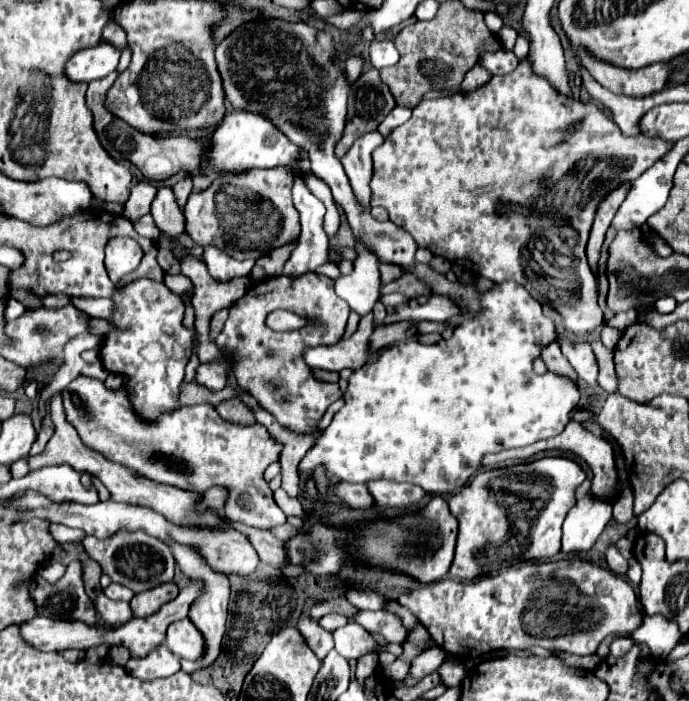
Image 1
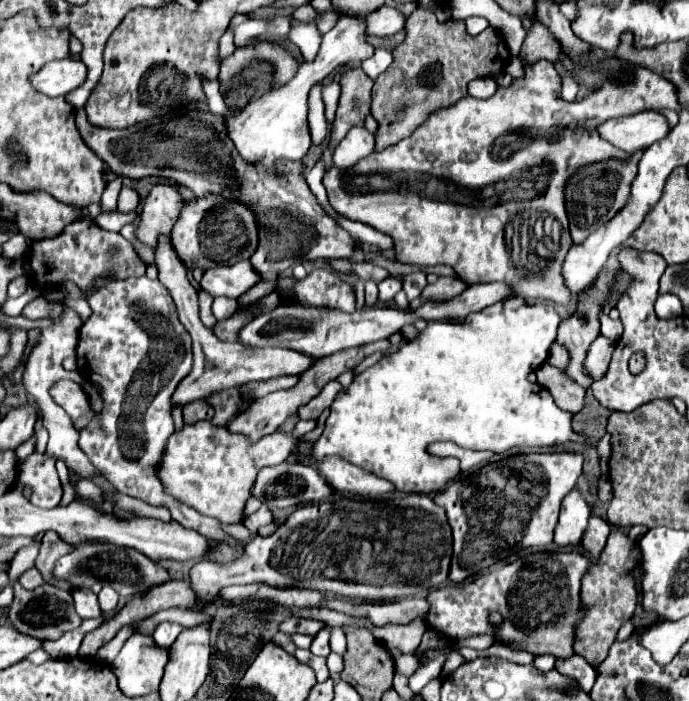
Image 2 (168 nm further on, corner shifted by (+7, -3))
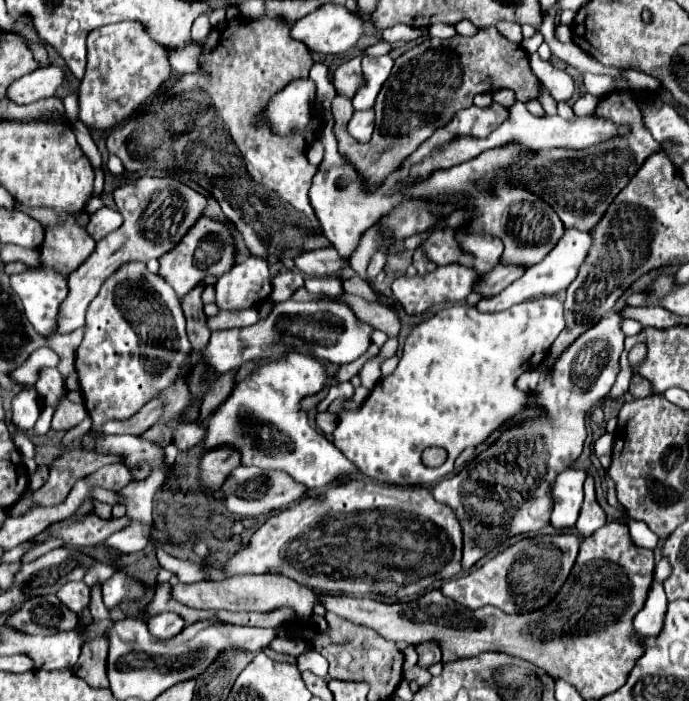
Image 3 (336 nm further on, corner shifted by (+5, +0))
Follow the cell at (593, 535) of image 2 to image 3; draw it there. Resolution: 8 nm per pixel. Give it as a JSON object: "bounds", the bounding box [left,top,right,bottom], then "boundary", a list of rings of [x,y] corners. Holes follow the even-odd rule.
{"bounds":[576,475,606,537],"boundary":[[[588,475],[586,483],[584,483],[584,505],[576,523],[576,531],[580,537],[590,537],[594,535],[596,529],[600,529],[606,523],[606,513],[602,511],[602,507],[596,501],[596,493],[594,493],[594,481]]]}

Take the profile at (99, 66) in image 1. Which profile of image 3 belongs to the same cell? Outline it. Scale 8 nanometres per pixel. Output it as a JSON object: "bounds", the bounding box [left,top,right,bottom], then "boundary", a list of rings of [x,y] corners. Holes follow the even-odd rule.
{"bounds":[8,65,64,105],"boundary":[[[46,65],[20,77],[8,89],[8,99],[18,105],[30,105],[34,101],[54,97],[56,91],[62,87],[62,83],[64,83],[64,69],[56,65]]]}

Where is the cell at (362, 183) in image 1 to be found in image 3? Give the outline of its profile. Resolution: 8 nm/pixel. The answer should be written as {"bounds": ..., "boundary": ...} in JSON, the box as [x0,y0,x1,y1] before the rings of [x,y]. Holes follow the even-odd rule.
{"bounds":[346,109,374,143],"boundary":[[[372,109],[364,111],[364,113],[354,111],[346,129],[348,129],[348,135],[356,141],[360,141],[360,143],[370,141],[370,135],[374,131],[374,111]]]}

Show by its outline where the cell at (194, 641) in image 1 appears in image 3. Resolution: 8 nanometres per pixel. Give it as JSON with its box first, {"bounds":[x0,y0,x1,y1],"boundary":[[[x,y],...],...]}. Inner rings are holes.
{"bounds":[148,613,184,641],"boundary":[[[160,613],[148,621],[148,631],[162,641],[176,637],[180,629],[184,629],[184,619],[176,613]]]}

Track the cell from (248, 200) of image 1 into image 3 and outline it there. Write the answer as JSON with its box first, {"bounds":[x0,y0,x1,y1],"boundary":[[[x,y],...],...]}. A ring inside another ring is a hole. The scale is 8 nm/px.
{"bounds":[160,215,236,297],"boundary":[[[202,215],[192,229],[182,237],[182,241],[164,257],[160,257],[160,277],[164,277],[176,291],[178,297],[184,297],[192,287],[196,287],[206,275],[220,277],[222,273],[228,273],[236,265],[236,243],[234,235],[234,223],[230,221],[220,221]]]}

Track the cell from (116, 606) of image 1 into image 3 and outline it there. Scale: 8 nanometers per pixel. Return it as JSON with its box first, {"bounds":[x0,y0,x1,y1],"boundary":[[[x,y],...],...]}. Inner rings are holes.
{"bounds":[56,581,90,613],"boundary":[[[68,581],[56,595],[74,613],[88,609],[90,605],[90,587],[84,581]]]}

